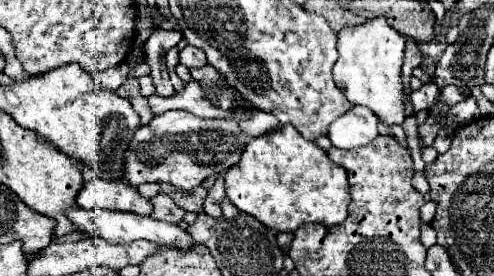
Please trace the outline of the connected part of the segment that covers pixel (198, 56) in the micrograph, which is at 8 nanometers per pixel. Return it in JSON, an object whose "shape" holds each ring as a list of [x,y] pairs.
{"shape":[[[186,46],[180,50],[180,62],[188,68],[200,68],[208,64],[204,58],[204,50],[196,50],[194,46]]]}

